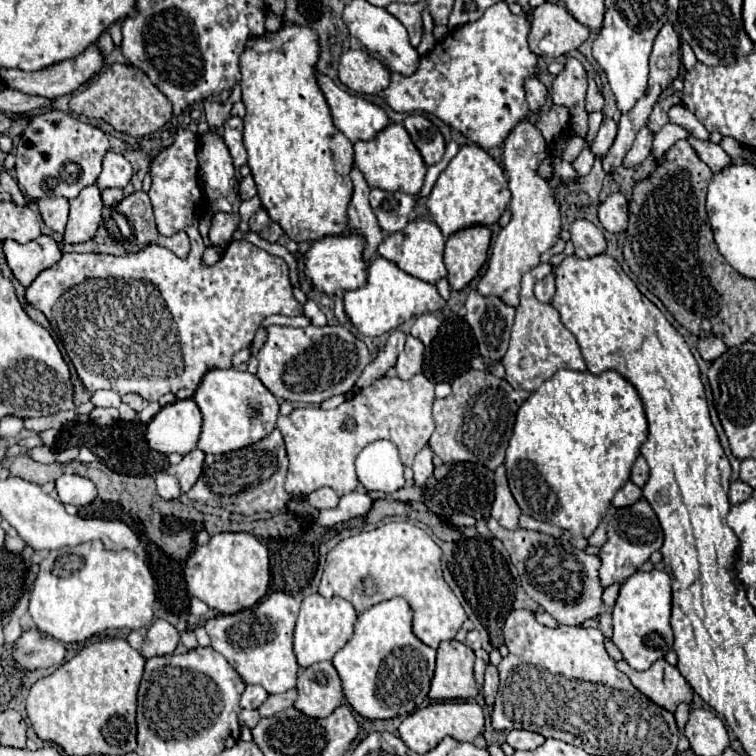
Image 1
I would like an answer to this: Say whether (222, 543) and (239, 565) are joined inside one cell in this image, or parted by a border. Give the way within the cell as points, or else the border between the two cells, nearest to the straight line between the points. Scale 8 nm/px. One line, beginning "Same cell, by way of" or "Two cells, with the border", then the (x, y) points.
Same cell, by way of (232, 570)

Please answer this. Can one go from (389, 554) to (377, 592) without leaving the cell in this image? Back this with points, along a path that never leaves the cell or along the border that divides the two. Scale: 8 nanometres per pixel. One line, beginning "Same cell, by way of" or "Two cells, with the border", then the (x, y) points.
Same cell, by way of (383, 581)

